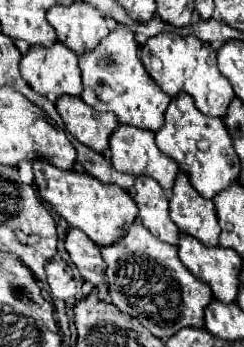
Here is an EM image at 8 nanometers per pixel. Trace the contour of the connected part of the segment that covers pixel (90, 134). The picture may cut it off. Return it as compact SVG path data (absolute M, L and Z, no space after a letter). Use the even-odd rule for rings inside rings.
M79 97L57 99L57 111L67 131L97 153L105 153L111 133L119 127L113 113L93 113L93 109Z

